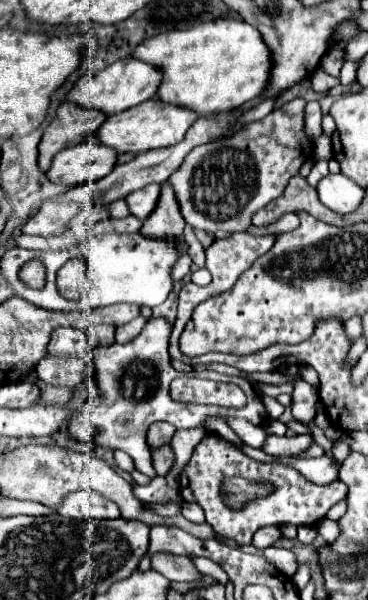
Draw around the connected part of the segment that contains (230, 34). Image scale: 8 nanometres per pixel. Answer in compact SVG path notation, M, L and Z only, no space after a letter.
M232 17L206 21L186 31L176 29L154 35L136 47L132 57L162 69L164 81L158 99L194 109L198 115L230 111L256 99L264 93L272 71L272 53L260 31Z

